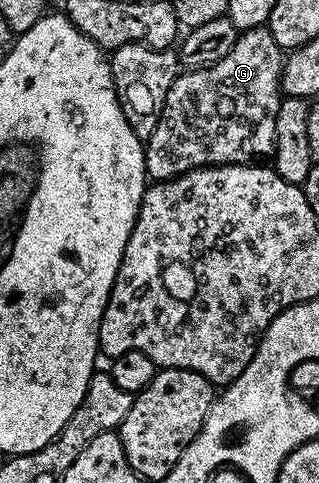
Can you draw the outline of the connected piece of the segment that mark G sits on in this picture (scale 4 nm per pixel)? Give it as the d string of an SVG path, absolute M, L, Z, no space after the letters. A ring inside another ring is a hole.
M262 25L242 31L233 48L217 64L180 72L165 96L161 120L157 120L153 136L145 142L143 155L148 179L164 182L202 166L237 166L270 159L275 153L284 57L285 51L273 40L266 25Z

